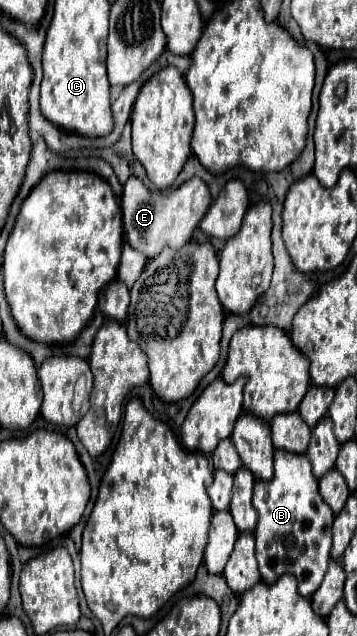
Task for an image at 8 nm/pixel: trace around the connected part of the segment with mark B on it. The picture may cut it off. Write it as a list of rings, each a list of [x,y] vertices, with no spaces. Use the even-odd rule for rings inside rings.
[[[276,450],[274,454],[274,478],[258,480],[252,504],[258,512],[258,524],[254,530],[256,538],[256,558],[264,582],[276,582],[282,574],[292,574],[298,580],[298,592],[310,598],[318,588],[328,570],[330,562],[330,528],[334,522],[332,510],[318,494],[318,480],[312,474],[312,466],[306,454],[290,454],[286,450]]]

